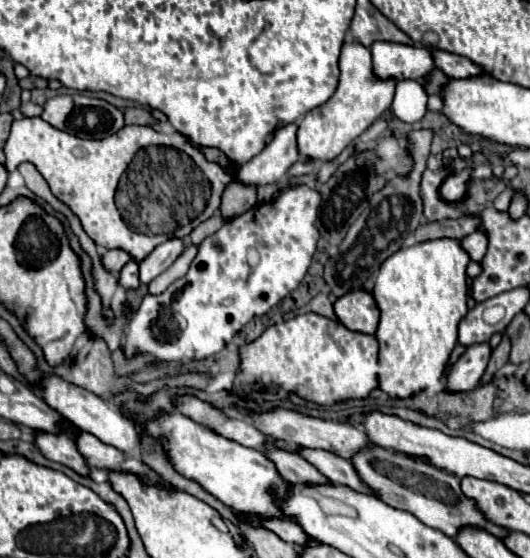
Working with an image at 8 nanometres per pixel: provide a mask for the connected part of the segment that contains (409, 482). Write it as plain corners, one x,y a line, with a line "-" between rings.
383,447
359,451
351,459
351,463
357,469
357,473
361,475
361,479
371,489
379,491
379,497
387,505
413,513
421,523
425,523
433,529
439,529
441,533
445,533
451,539
455,539
457,533
469,525
475,529
483,529
497,539
505,539
511,533
507,527
501,527
501,525
489,521
479,511
477,503
473,499
465,497
465,493
461,491
461,479
459,477
445,473
433,465
425,465
421,461
403,457
401,453
397,453
397,451
393,453
391,449
383,449

